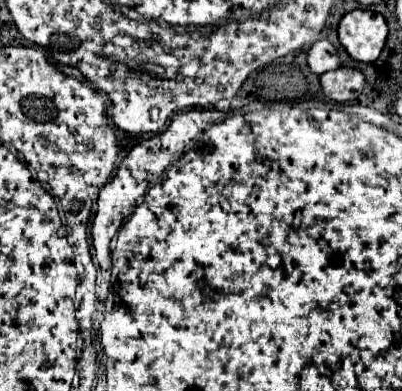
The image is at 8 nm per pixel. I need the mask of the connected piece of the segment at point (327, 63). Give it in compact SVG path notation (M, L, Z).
M327 39L317 41L317 43L309 49L307 61L309 61L311 71L317 73L317 75L323 75L323 73L327 73L327 71L335 71L335 69L341 67L339 55L337 55L335 47L331 45L331 41L327 41Z

